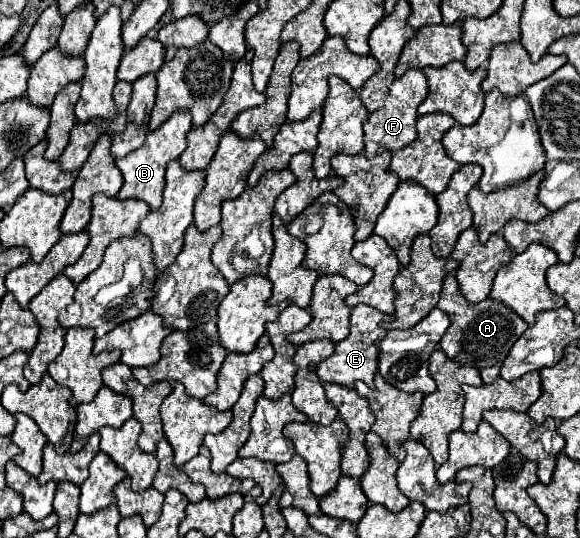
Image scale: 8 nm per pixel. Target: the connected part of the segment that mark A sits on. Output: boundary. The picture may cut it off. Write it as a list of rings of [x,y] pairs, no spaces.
[[[449,273],[443,281],[441,299],[437,303],[441,311],[445,311],[451,319],[451,325],[443,339],[439,341],[439,347],[445,351],[445,355],[457,363],[475,365],[477,369],[501,365],[513,347],[513,343],[523,335],[523,331],[529,327],[517,313],[513,313],[509,307],[505,307],[501,301],[485,299],[481,303],[469,303],[457,285],[457,279],[453,273]]]

